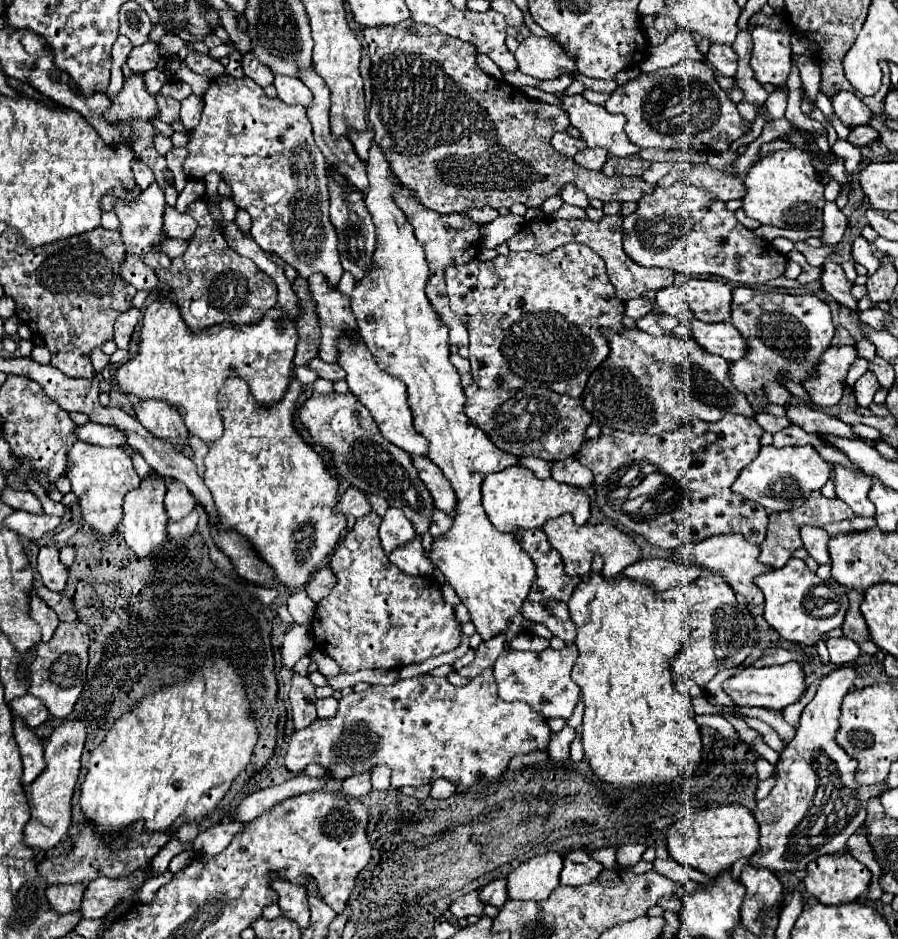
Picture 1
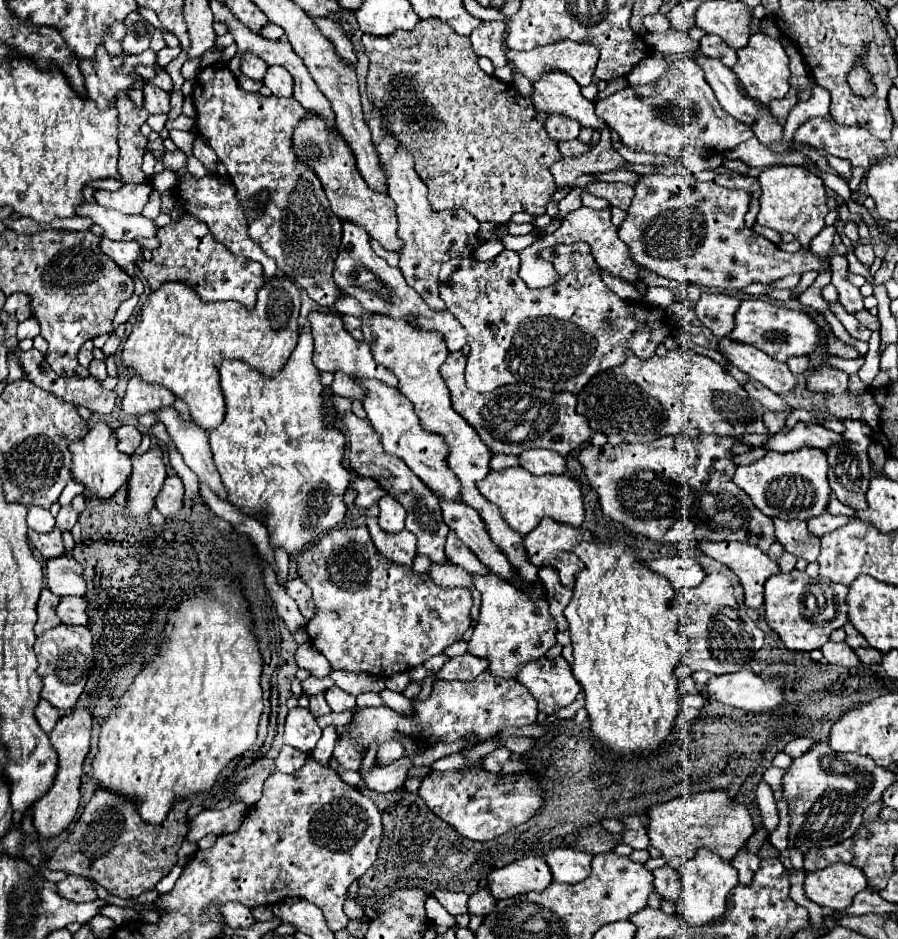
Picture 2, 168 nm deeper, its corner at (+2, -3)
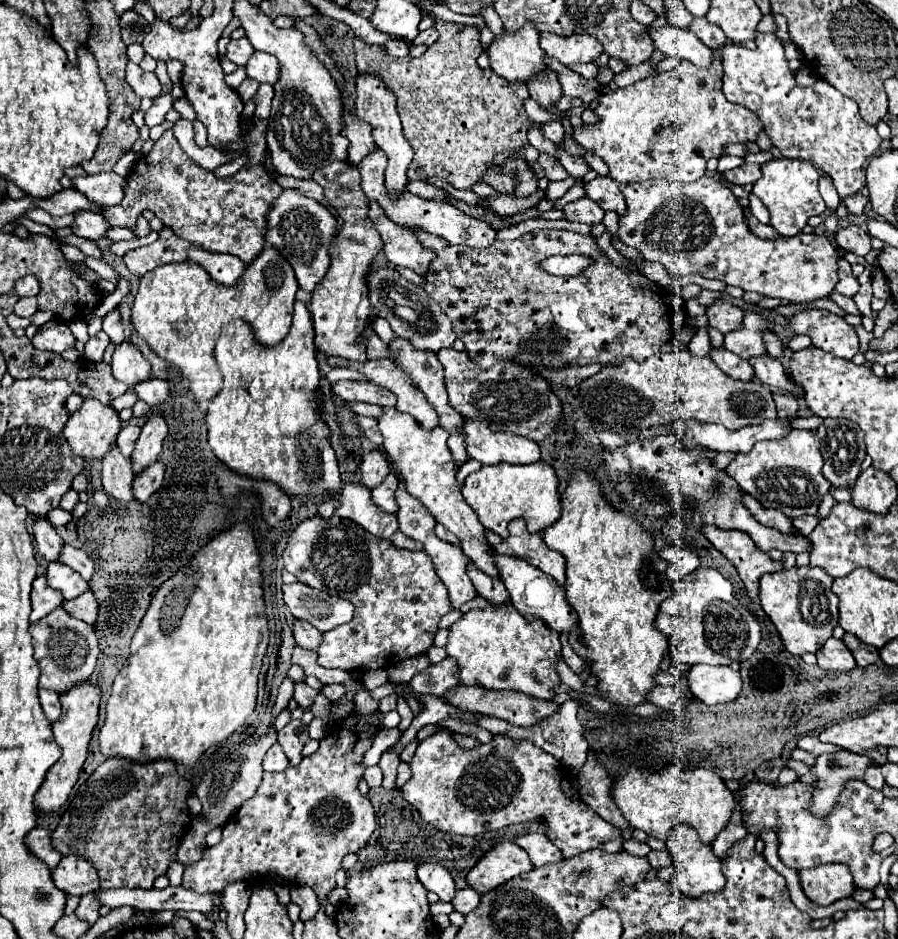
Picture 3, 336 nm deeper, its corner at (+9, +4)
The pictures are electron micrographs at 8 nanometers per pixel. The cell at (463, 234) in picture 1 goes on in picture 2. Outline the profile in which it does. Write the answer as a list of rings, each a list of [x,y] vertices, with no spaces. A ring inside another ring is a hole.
[[[373,110],[369,128],[373,134],[373,144],[379,152],[381,168],[385,170],[385,176],[387,176],[387,194],[397,204],[397,218],[399,218],[397,236],[403,240],[399,268],[407,284],[415,288],[425,302],[429,302],[429,308],[447,310],[445,302],[439,296],[439,282],[437,282],[439,268],[443,262],[451,258],[465,258],[473,254],[473,248],[469,244],[469,234],[477,234],[479,224],[465,210],[433,212],[427,200],[427,186],[417,178],[417,172],[413,170],[411,154],[405,148],[397,146],[397,140],[393,136],[383,132],[379,110]]]

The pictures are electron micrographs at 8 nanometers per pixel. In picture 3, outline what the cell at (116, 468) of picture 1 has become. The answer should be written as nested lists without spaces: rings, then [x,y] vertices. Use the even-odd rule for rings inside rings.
[[[86,397],[82,407],[74,411],[64,425],[64,437],[72,451],[84,459],[100,459],[114,445],[122,421],[110,405]]]

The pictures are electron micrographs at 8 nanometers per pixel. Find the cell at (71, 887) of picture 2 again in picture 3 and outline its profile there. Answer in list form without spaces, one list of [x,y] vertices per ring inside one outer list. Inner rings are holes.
[[[66,855],[52,873],[52,879],[58,889],[66,891],[68,895],[86,895],[100,889],[100,879],[96,867],[80,857],[80,855]]]

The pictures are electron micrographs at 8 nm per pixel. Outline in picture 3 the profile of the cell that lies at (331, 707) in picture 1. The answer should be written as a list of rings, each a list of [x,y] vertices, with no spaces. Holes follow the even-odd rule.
[[[294,683],[294,699],[302,709],[308,709],[316,695],[318,695],[318,691],[308,687],[306,683]]]

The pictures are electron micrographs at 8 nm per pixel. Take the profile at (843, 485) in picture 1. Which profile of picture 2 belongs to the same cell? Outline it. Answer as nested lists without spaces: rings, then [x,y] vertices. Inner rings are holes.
[[[845,420],[845,440],[849,440],[847,444],[837,444],[833,448],[829,448],[827,456],[829,456],[829,486],[833,488],[833,494],[837,496],[839,502],[851,506],[855,512],[865,510],[867,508],[867,500],[865,500],[865,492],[871,480],[871,468],[869,468],[869,456],[867,456],[867,446],[871,444],[871,436],[873,430],[861,422],[861,420]]]

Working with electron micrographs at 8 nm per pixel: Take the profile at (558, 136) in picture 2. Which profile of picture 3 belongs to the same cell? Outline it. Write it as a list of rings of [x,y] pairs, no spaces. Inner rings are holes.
[[[542,71],[538,75],[534,75],[528,83],[528,93],[534,101],[538,101],[540,107],[556,107],[560,95],[562,95],[562,87],[558,81],[558,73],[556,71]]]

